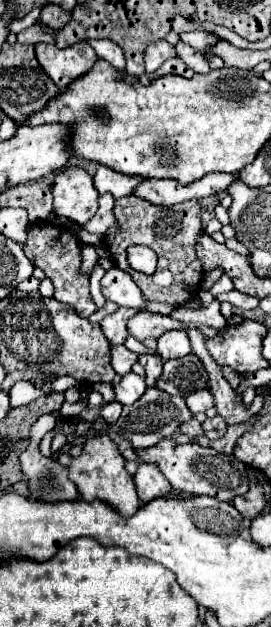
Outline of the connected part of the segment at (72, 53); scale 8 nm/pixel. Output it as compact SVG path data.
M84 41L68 49L58 49L56 45L48 43L38 43L36 57L44 67L44 71L60 89L66 89L72 81L86 75L98 61L96 51Z

